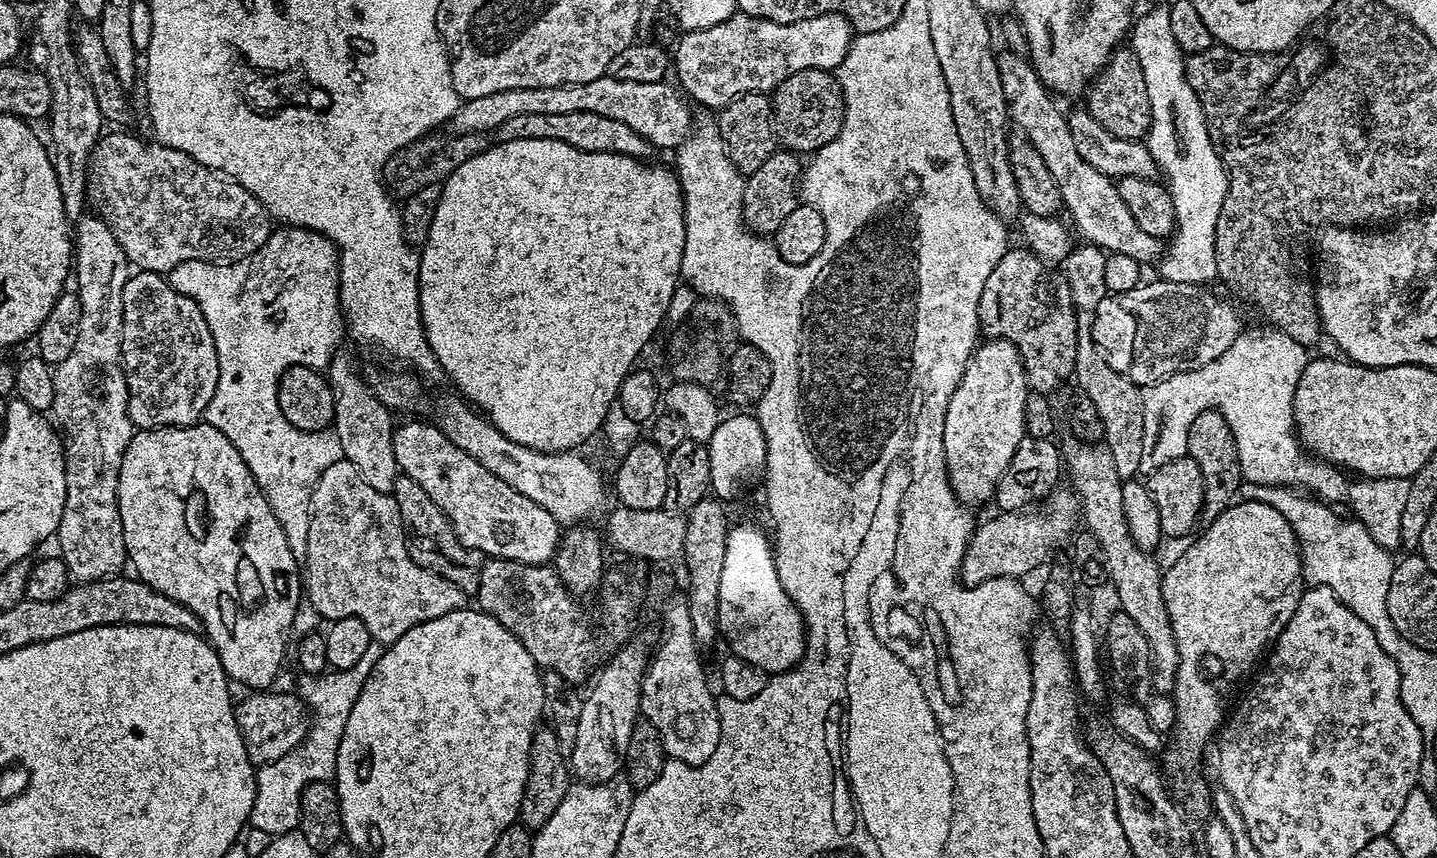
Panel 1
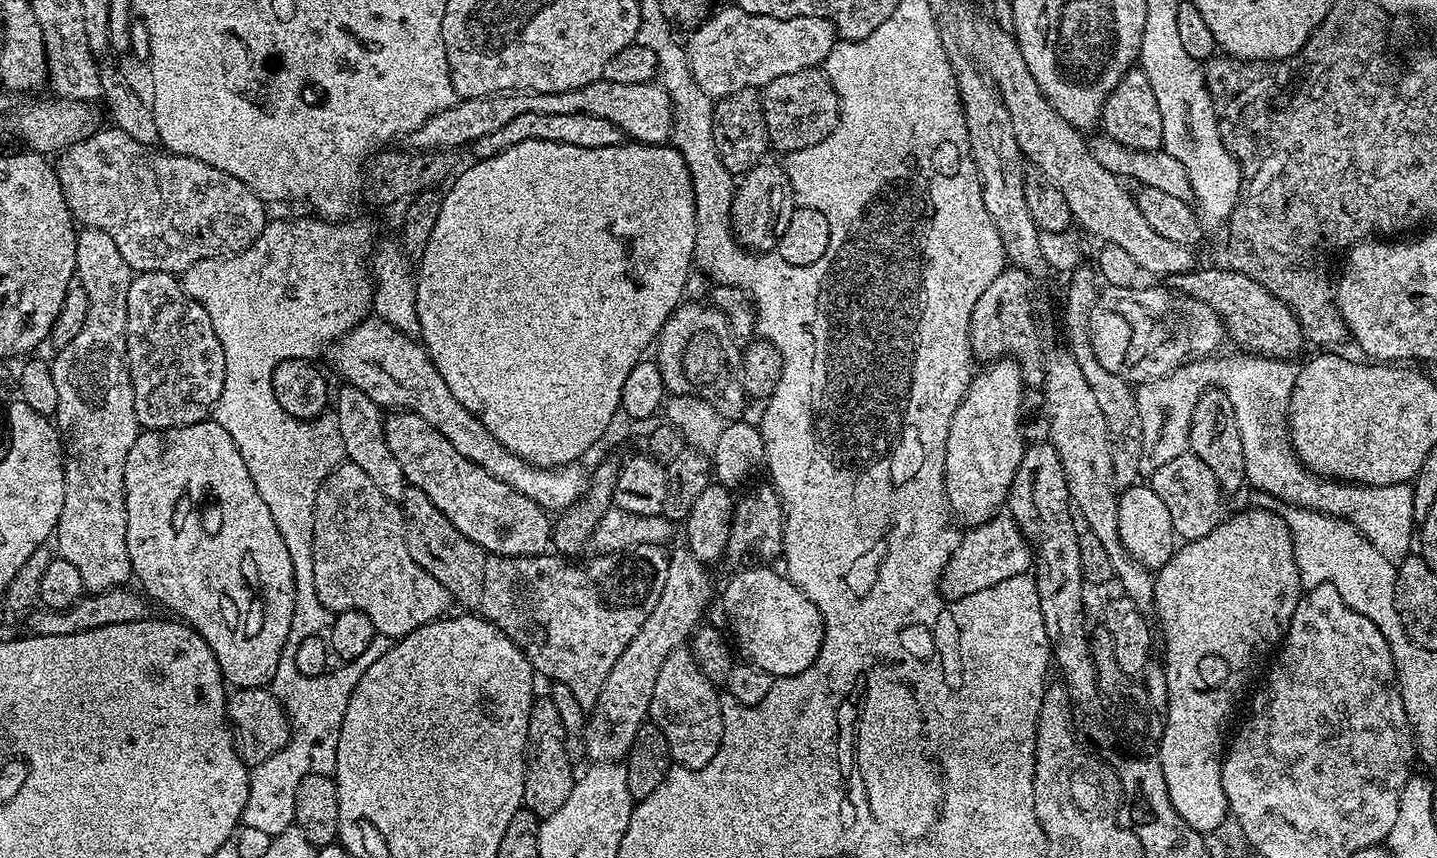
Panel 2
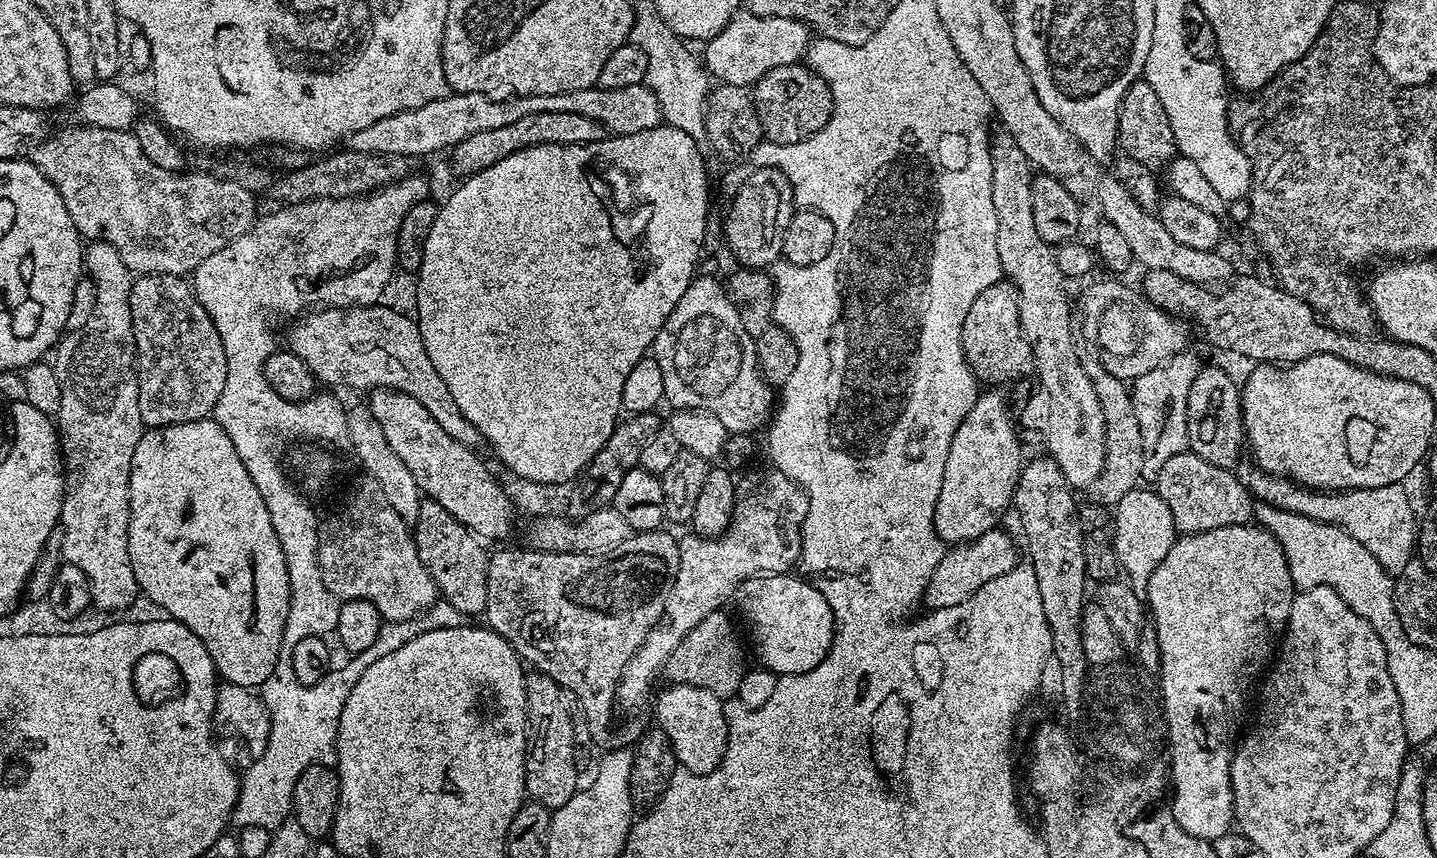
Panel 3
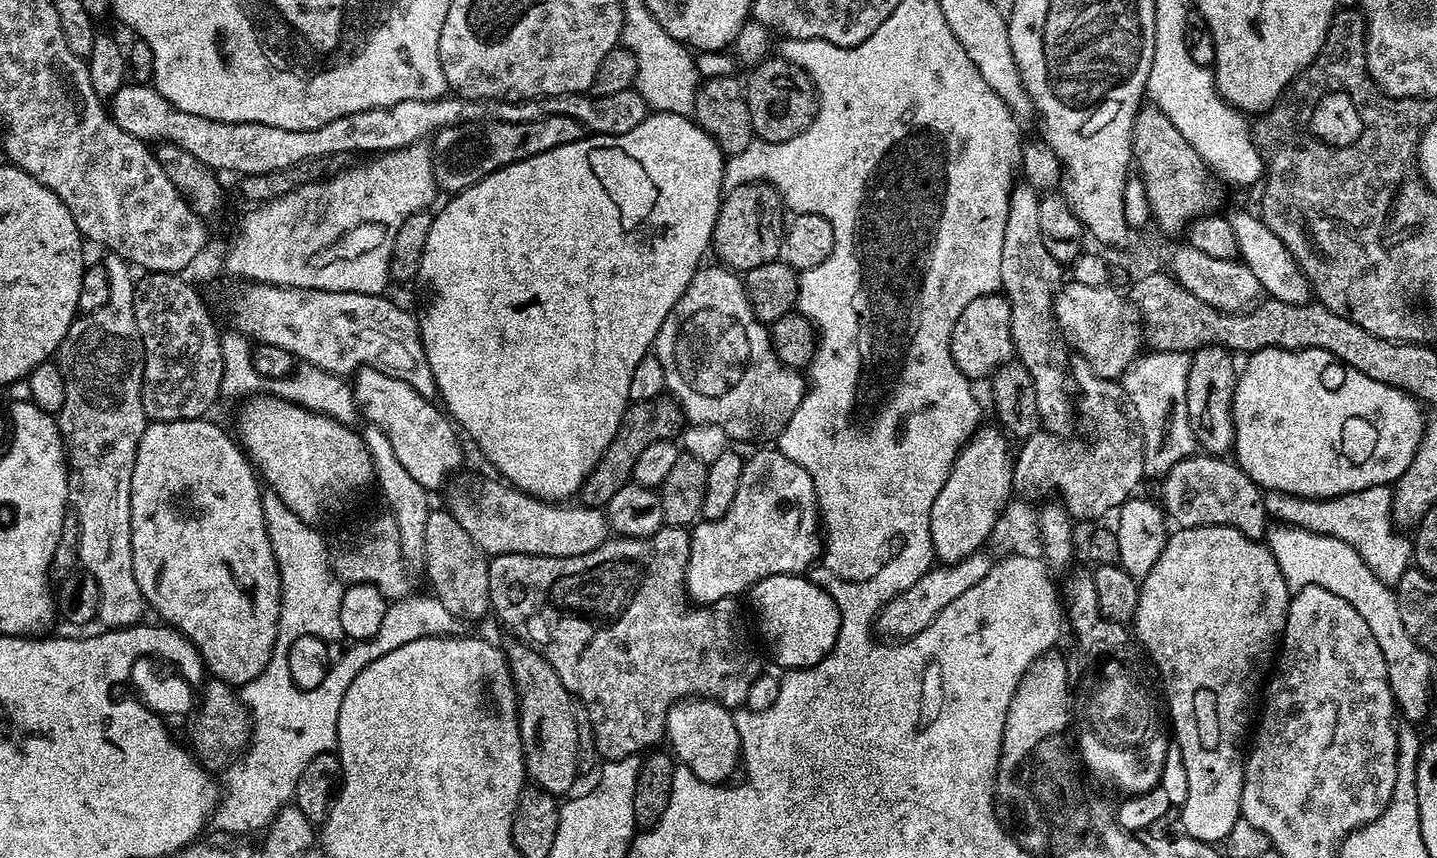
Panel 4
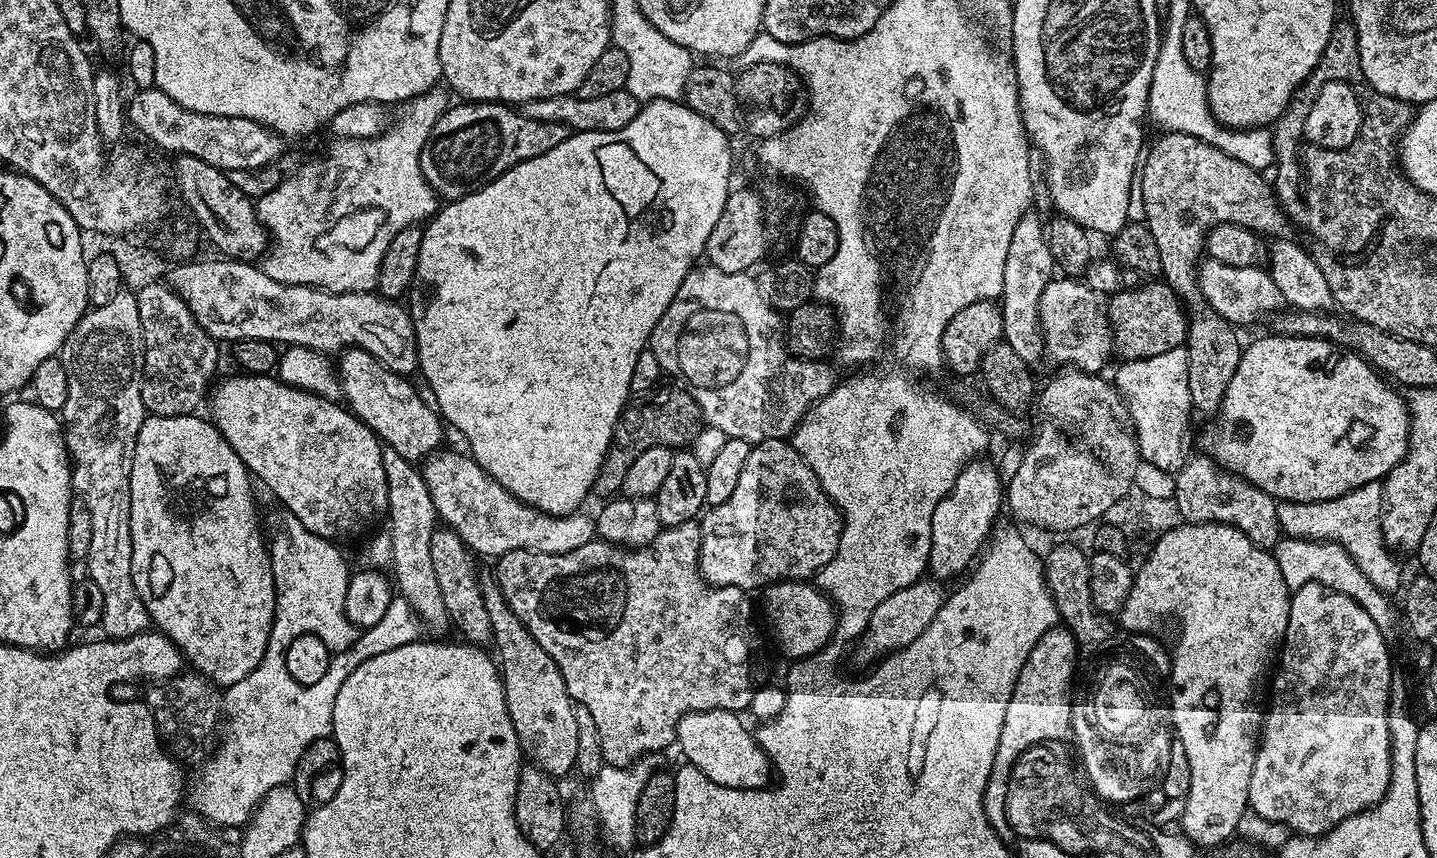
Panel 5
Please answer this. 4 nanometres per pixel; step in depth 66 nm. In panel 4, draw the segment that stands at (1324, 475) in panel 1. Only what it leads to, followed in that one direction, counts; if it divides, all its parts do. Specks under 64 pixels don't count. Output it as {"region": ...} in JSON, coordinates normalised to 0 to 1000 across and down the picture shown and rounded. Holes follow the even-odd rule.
{"region":[[[800,409],[791,415],[781,436],[782,457],[796,512],[796,548],[800,556],[809,557],[823,535],[821,512],[825,508],[824,465],[829,425],[827,411]],[[965,564],[953,566],[939,578],[927,578],[925,583],[915,583],[894,573],[880,573],[880,584],[883,603],[892,611],[900,611],[912,620],[928,625],[942,636],[945,646],[962,679],[971,683],[984,657],[984,634],[974,620],[969,599],[969,570]]]}

